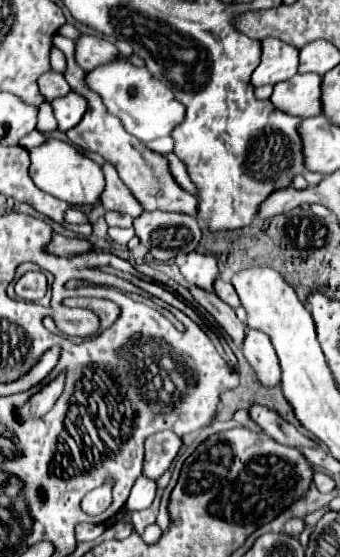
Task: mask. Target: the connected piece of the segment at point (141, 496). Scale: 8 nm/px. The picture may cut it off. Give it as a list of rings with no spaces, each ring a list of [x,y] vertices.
[[[143,475],[135,481],[131,495],[127,499],[127,511],[139,511],[139,509],[147,509],[153,499],[155,499],[155,489],[157,485],[151,483],[151,479],[143,479]]]

